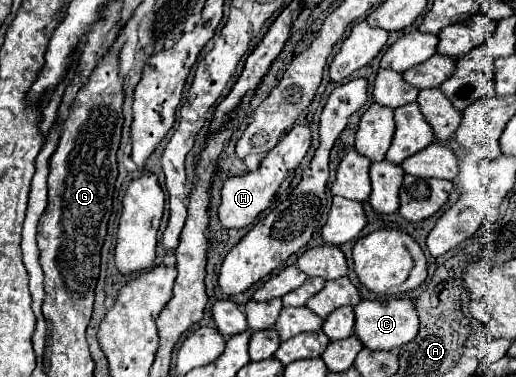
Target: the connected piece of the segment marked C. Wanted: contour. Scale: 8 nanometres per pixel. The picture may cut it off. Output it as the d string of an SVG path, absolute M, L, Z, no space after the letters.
M385 297L385 299L363 299L355 307L355 335L363 341L365 347L377 351L391 351L403 347L407 341L415 339L419 331L419 317L415 311L415 303L411 299Z

